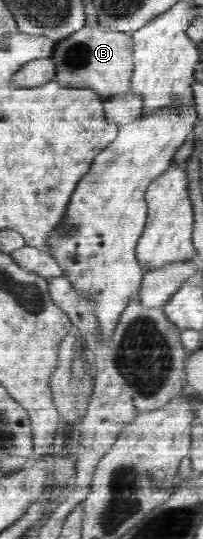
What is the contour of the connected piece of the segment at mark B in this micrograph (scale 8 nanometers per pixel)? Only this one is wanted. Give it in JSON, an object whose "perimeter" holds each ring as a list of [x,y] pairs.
{"perimeter":[[[84,26],[80,31],[55,42],[53,62],[56,66],[54,81],[64,86],[90,87],[104,97],[129,91],[134,69],[133,36],[131,33]]]}

